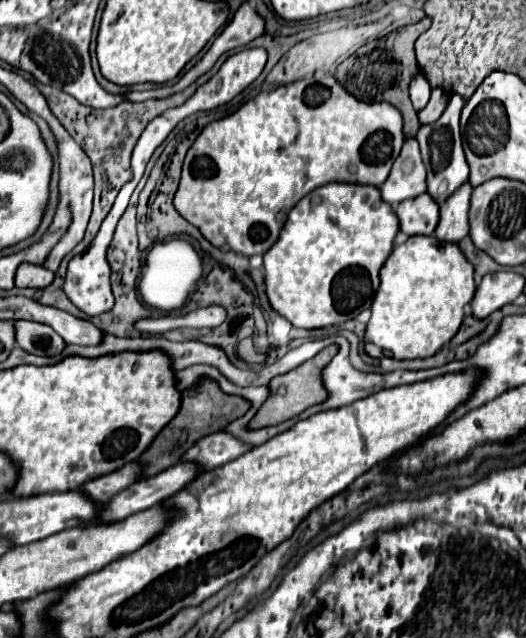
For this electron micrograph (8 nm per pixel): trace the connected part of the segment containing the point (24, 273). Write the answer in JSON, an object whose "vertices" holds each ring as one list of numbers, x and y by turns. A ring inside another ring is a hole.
{"vertices":[[22,262,16,272,16,286,18,288,46,288,54,280,54,272,40,264]]}

